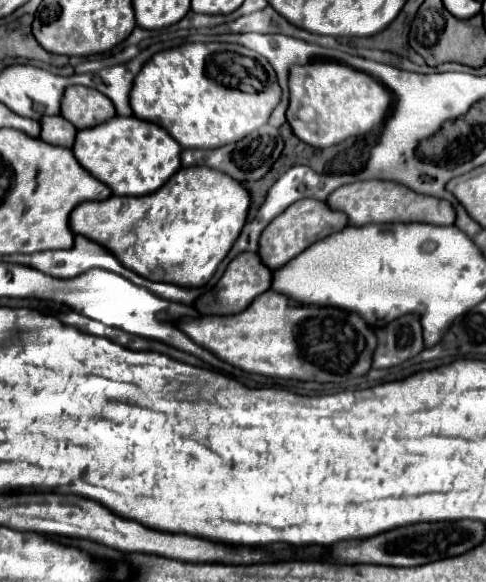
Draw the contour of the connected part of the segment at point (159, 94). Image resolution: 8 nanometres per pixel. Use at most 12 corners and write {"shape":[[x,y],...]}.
{"shape":[[233,43],[155,53],[135,117],[183,149],[265,125],[281,101],[267,59]]}

